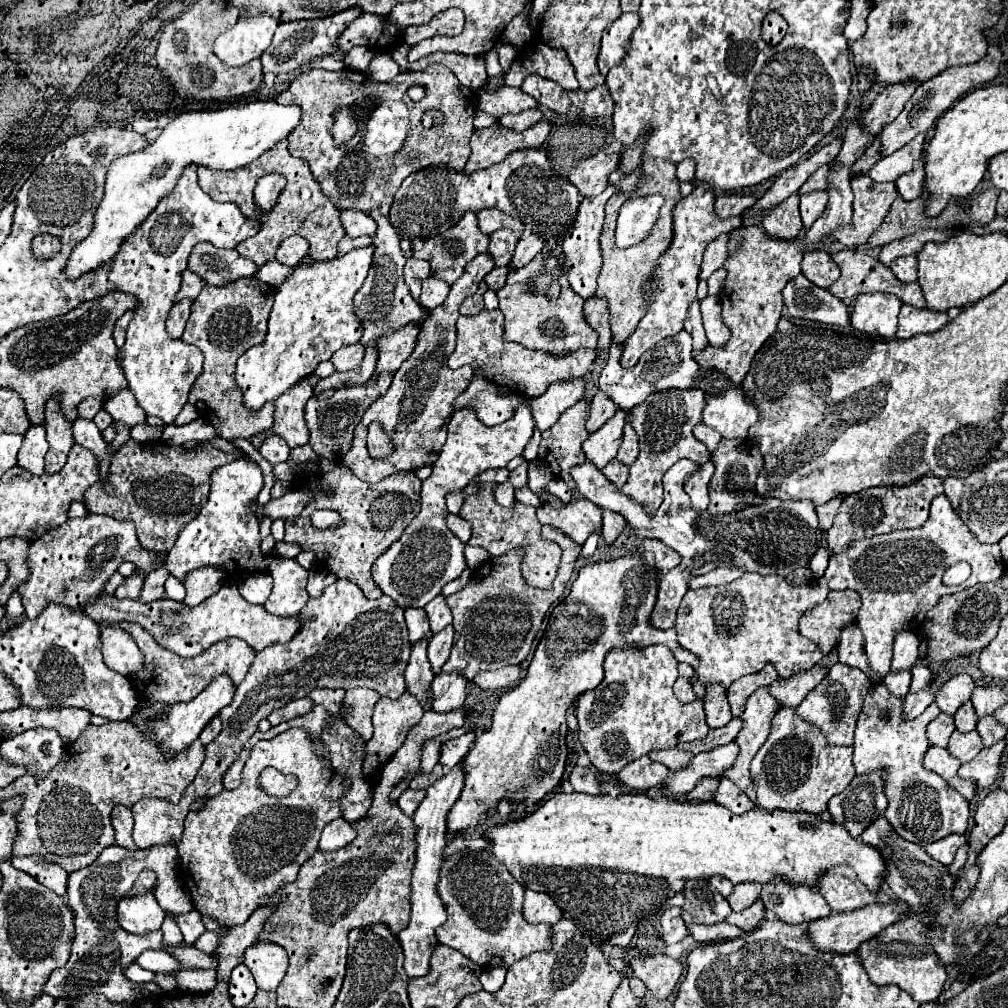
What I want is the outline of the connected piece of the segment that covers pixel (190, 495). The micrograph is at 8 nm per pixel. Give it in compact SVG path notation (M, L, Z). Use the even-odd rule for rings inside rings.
M133 438L125 442L119 452L113 456L111 462L111 484L115 486L115 494L107 496L101 488L101 482L93 484L85 492L85 506L91 514L107 514L115 520L129 520L137 528L137 538L143 548L155 550L155 552L169 552L173 542L177 540L181 528L193 520L209 496L209 472L217 466L223 466L225 462L235 460L235 454L225 454L217 448L213 448L209 442L187 442L181 446L163 446L161 442L135 442Z

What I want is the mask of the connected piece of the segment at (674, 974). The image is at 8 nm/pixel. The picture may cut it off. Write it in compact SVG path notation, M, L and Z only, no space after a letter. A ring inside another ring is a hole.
M663 954L649 956L643 960L641 958L633 960L631 968L633 968L633 974L645 982L647 990L657 1000L667 1000L681 978L681 964Z

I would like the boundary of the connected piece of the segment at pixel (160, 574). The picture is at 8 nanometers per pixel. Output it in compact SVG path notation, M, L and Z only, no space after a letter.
M157 568L151 574L147 574L139 600L141 602L153 602L157 598L163 598L163 594L165 594L165 580L169 576L171 576L171 572L167 568Z

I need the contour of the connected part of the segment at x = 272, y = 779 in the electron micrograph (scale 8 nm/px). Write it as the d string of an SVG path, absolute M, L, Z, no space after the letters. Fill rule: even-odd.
M265 768L259 776L259 784L269 796L283 798L283 796L289 796L293 792L293 788L297 786L297 776L283 774L275 768Z

